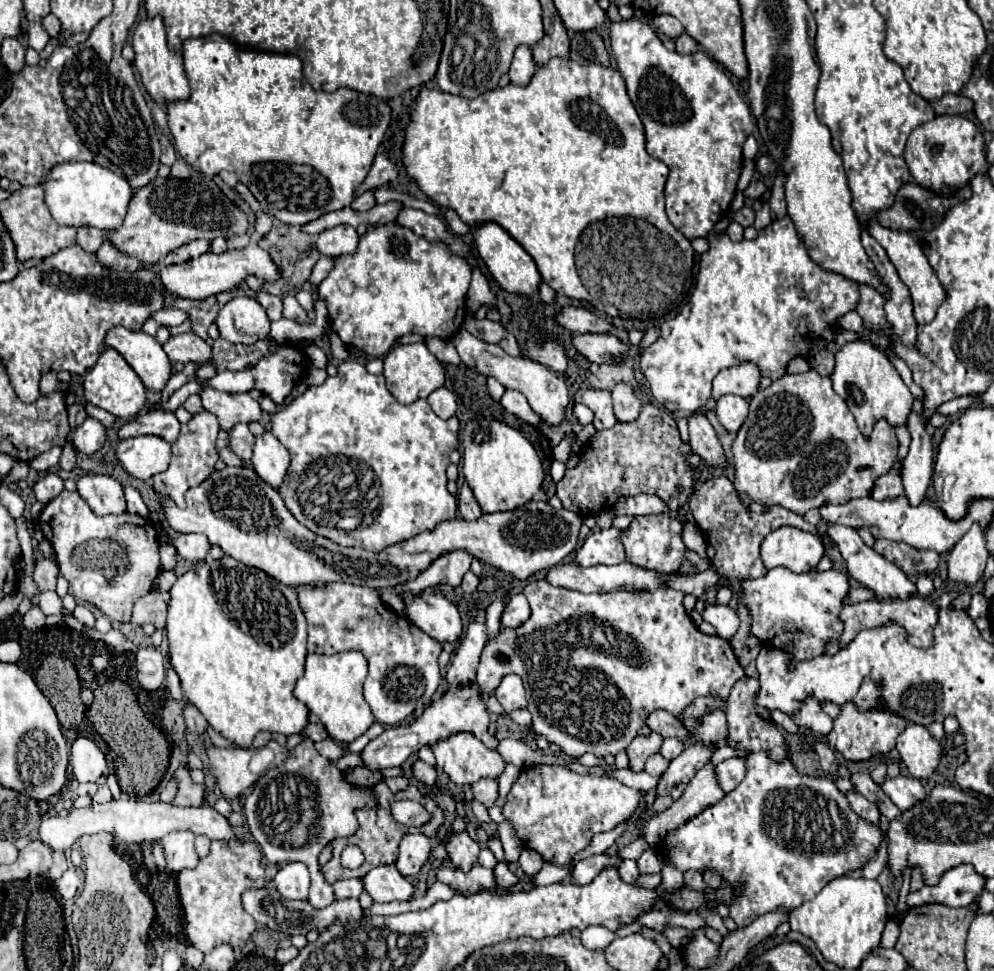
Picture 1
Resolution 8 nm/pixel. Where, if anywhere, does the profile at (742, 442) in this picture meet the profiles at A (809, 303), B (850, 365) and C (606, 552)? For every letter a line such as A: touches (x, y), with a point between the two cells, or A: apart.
A: touches (819, 373)
B: touches (853, 414)
C: apart

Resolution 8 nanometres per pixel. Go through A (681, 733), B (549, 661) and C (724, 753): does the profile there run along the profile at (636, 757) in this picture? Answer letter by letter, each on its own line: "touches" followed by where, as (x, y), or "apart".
A: touches (658, 733)
B: touches (631, 741)
C: apart

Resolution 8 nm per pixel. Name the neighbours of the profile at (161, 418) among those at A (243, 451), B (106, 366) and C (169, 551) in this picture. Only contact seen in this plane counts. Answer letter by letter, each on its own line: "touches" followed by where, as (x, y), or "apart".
A: apart
B: touches (137, 414)
C: apart

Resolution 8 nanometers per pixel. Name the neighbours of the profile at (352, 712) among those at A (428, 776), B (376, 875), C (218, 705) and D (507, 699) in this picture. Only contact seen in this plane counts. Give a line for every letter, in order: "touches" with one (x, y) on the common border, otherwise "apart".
A: apart
B: apart
C: touches (295, 682)
D: apart

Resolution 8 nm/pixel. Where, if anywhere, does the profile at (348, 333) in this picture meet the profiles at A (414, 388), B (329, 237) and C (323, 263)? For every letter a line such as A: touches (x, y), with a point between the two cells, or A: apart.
A: touches (388, 352)
B: touches (350, 253)
C: touches (328, 273)

